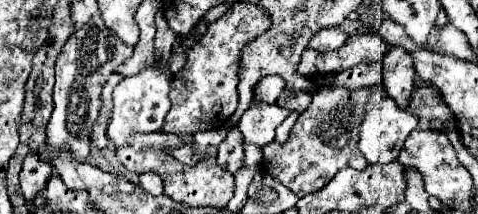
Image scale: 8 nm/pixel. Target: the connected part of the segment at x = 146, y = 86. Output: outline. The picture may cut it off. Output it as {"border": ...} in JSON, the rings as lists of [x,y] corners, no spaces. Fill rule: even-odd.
{"border":[[[151,65],[145,71],[123,79],[115,91],[113,91],[113,115],[107,127],[109,139],[115,143],[115,147],[127,145],[127,139],[133,133],[153,133],[161,131],[161,125],[169,113],[171,101],[169,101],[169,87],[171,87],[171,71],[165,65]]]}

